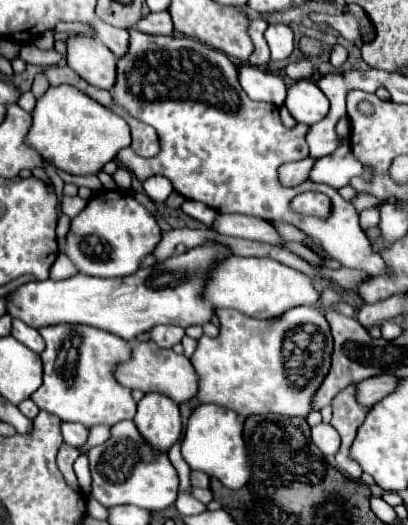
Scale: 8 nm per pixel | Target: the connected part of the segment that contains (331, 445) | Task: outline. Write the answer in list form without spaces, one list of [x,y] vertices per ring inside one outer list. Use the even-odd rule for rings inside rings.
[[[319,423],[311,429],[311,441],[323,451],[327,459],[333,459],[339,449],[339,433],[331,423]]]

